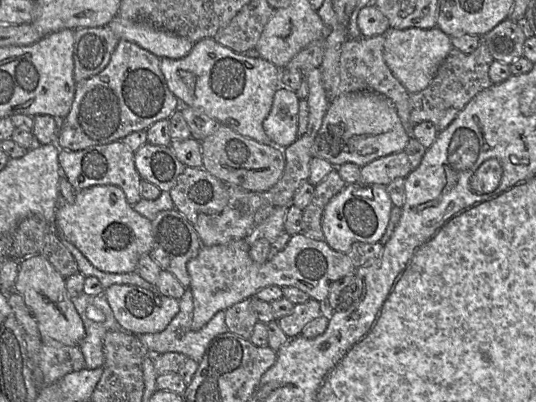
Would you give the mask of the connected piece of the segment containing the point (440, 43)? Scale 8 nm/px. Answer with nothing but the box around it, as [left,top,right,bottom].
[383,28,452,94]

